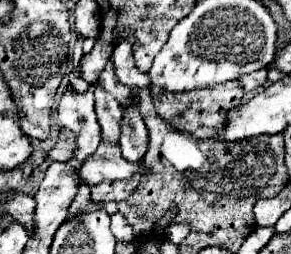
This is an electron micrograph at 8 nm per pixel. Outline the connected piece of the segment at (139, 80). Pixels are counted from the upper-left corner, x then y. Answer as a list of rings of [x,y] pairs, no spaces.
[[[121,39],[113,51],[113,63],[115,63],[115,73],[119,81],[131,89],[137,87],[149,87],[149,73],[137,71],[133,63],[133,39]]]

